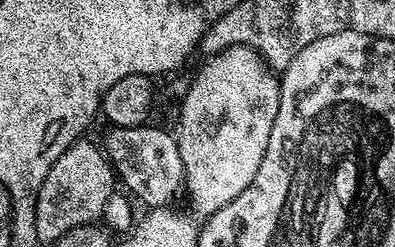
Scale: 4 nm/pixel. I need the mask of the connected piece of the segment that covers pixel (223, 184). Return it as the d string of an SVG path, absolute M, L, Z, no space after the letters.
M230 45L216 54L188 87L177 132L185 191L187 187L191 205L203 219L249 187L261 167L279 106L280 78L258 50L250 45Z

